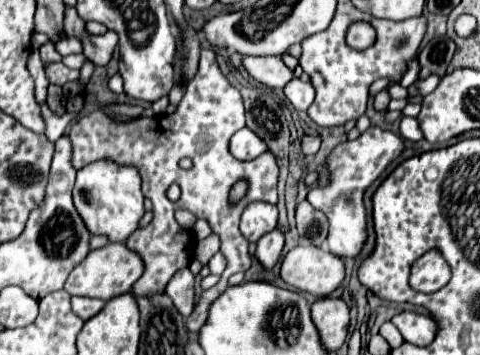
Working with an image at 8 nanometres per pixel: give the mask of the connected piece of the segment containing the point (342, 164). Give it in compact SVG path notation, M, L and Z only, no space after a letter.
M369 127L355 141L345 141L337 145L327 157L328 169L331 175L326 187L315 187L309 191L309 203L325 213L329 221L327 249L335 255L355 257L365 241L365 207L363 207L363 191L381 175L381 171L403 151L403 139L391 131Z

